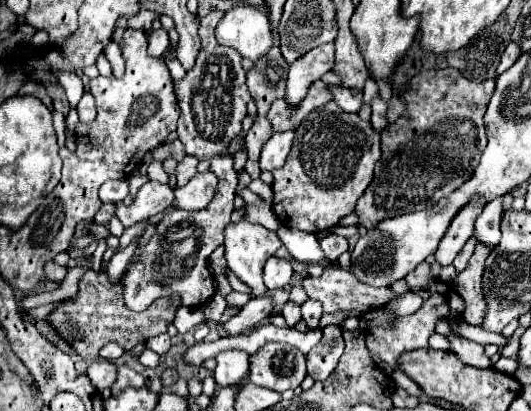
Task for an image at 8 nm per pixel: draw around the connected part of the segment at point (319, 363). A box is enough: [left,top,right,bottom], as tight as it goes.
[306,325,344,381]

